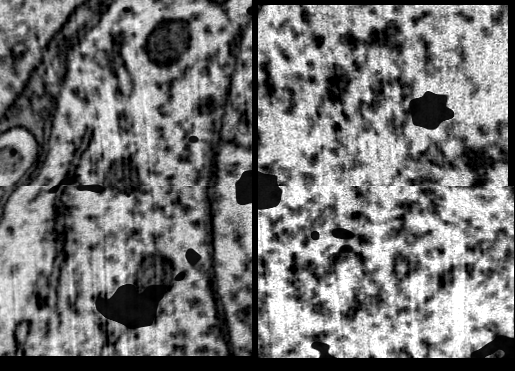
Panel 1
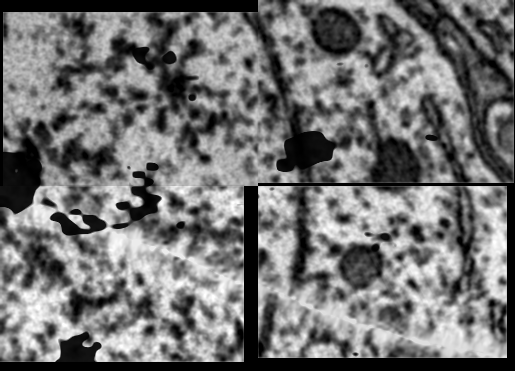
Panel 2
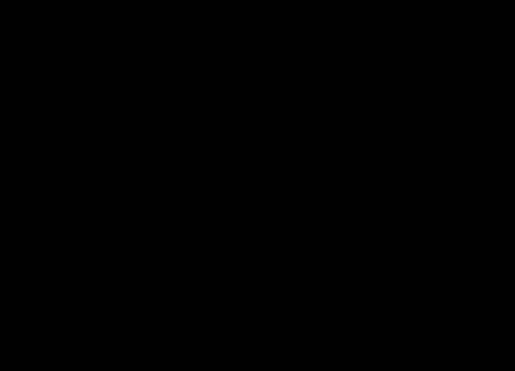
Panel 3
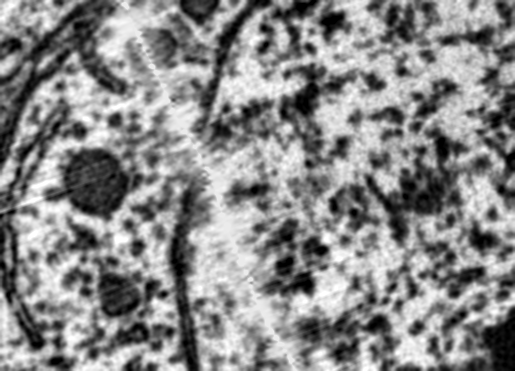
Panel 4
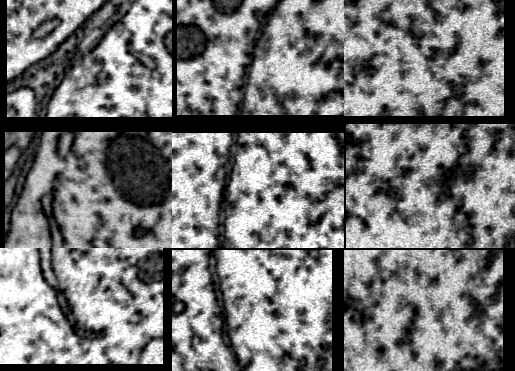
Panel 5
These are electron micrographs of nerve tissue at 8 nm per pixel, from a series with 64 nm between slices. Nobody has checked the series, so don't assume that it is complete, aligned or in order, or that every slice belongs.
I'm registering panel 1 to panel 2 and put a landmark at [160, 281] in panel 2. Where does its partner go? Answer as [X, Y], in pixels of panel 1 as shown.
[337, 288]

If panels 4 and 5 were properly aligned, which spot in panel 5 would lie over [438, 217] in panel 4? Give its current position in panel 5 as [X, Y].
[476, 185]

